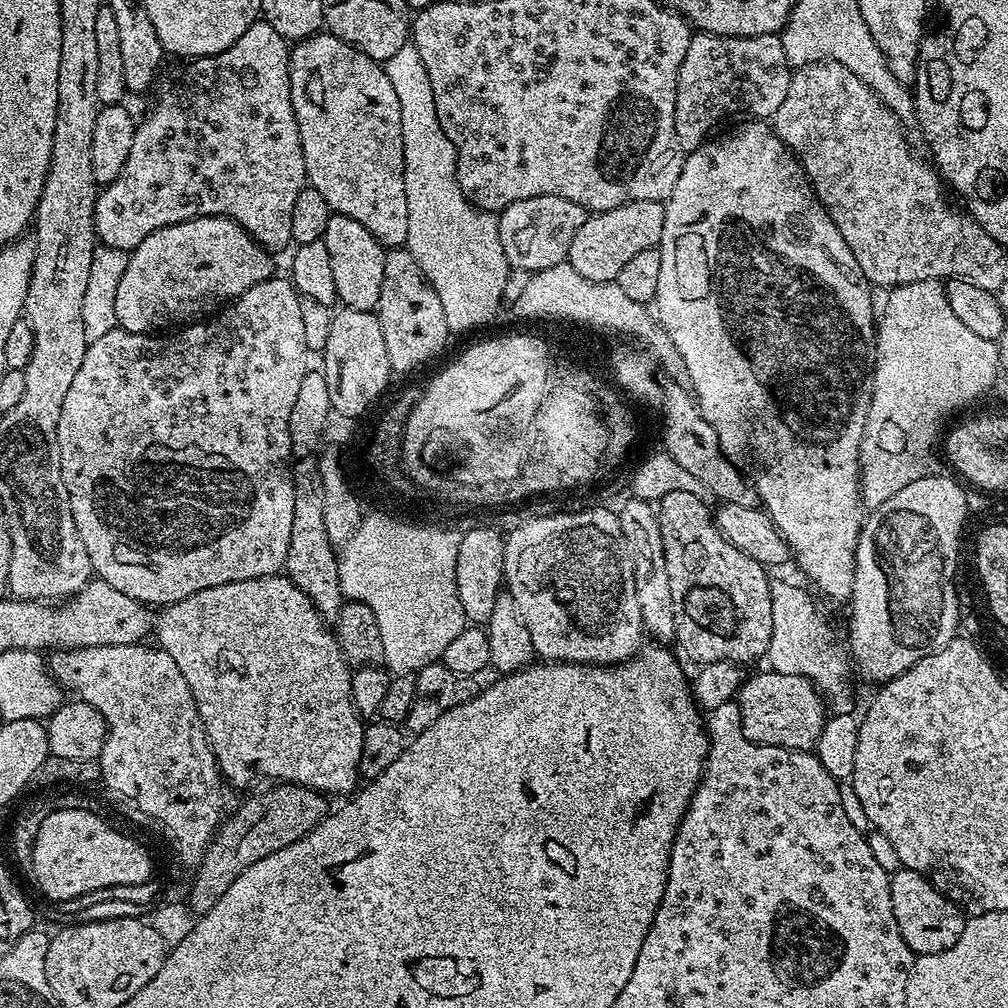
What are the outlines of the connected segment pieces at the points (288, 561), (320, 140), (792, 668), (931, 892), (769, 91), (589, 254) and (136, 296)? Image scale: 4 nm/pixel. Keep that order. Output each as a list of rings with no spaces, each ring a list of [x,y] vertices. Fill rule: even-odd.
[[[315,455],[295,461],[292,469],[294,482],[294,523],[290,525],[290,546],[284,559],[283,571],[289,580],[310,598],[326,622],[334,622],[340,607],[346,602],[340,581],[338,552],[326,534],[326,521],[322,515],[322,476]]]
[[[331,34],[311,36],[309,40],[299,41],[291,49],[290,63],[288,65],[288,77],[290,78],[290,94],[294,114],[300,131],[300,145],[304,155],[304,174],[307,183],[331,206],[337,216],[354,218],[354,222],[362,222],[370,234],[376,236],[376,241],[383,244],[385,249],[391,250],[407,245],[408,243],[408,211],[406,210],[406,182],[404,181],[404,151],[402,150],[402,118],[398,110],[398,97],[394,94],[394,86],[390,86],[390,78],[386,78],[381,61],[371,60],[366,54],[362,54],[354,46],[342,42]]]
[[[784,582],[771,583],[772,636],[768,647],[768,662],[773,671],[806,677],[816,684],[825,682],[829,699],[836,700],[834,710],[839,714],[854,714],[852,688],[846,681],[847,659],[836,649],[834,634],[825,618],[818,612],[811,596],[798,586]]]
[[[901,867],[899,872],[891,873],[890,902],[894,906],[898,930],[902,930],[906,946],[910,946],[910,950],[916,956],[950,950],[950,946],[954,946],[954,942],[962,938],[965,913],[961,912],[953,900],[946,899],[922,874],[906,867]]]
[[[697,31],[686,50],[686,58],[682,58],[682,66],[678,70],[674,130],[680,143],[681,153],[692,152],[717,131],[715,128],[723,120],[728,120],[739,112],[745,112],[745,117],[748,118],[775,117],[782,102],[786,102],[786,90],[790,90],[793,71],[786,62],[786,50],[782,50],[779,35],[715,36],[709,32]]]
[[[639,200],[589,215],[582,230],[574,234],[567,263],[595,284],[615,281],[616,275],[626,266],[626,262],[630,262],[630,258],[634,258],[642,250],[650,250],[659,245],[663,226],[664,204],[659,200]]]
[[[199,216],[181,224],[166,226],[145,238],[128,257],[122,282],[118,282],[118,298],[114,298],[117,325],[128,332],[148,332],[195,321],[221,302],[235,300],[250,286],[273,279],[272,260],[268,256],[271,256],[269,249],[257,244],[241,224],[235,224],[225,216]]]

